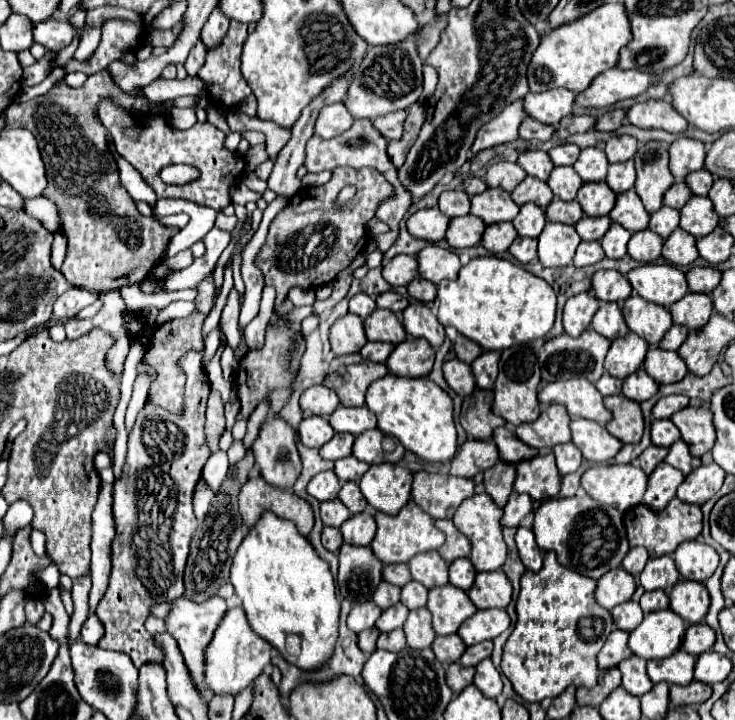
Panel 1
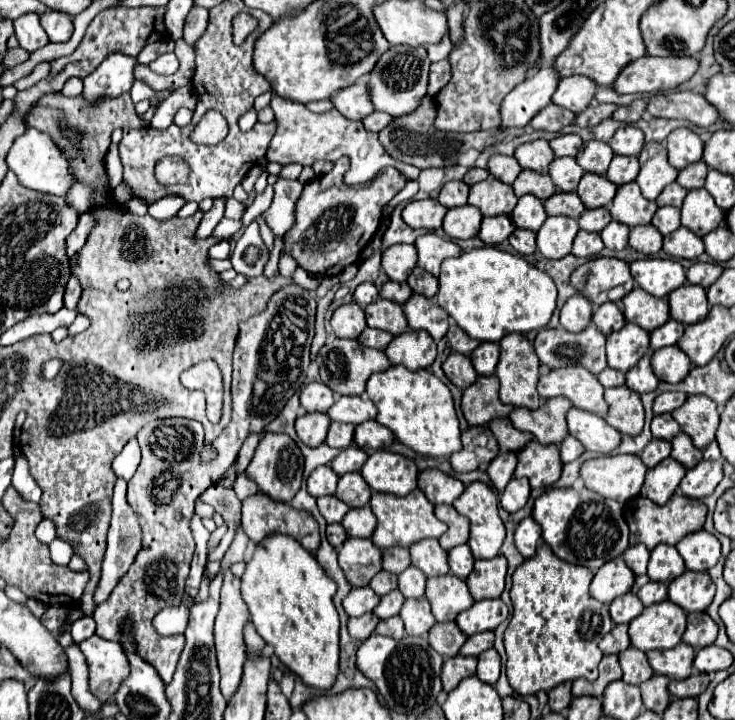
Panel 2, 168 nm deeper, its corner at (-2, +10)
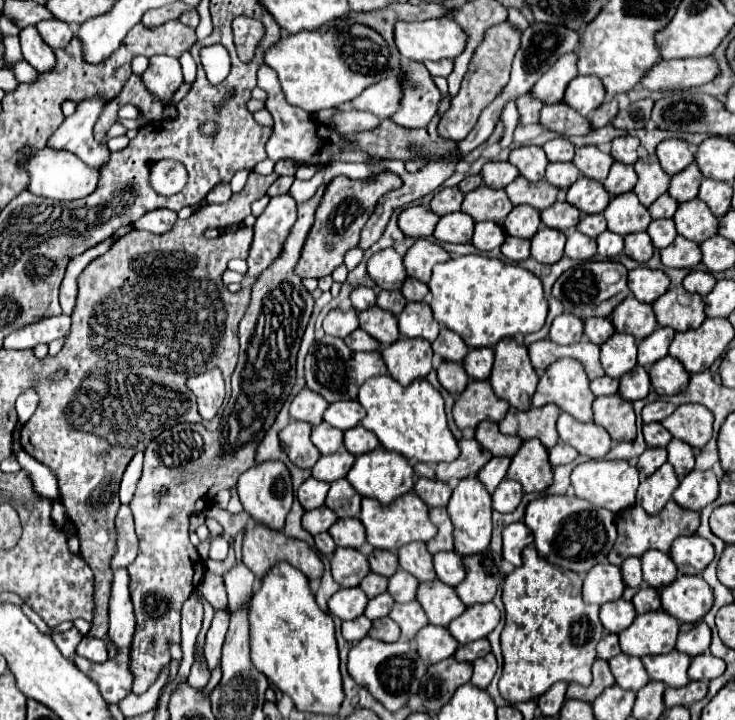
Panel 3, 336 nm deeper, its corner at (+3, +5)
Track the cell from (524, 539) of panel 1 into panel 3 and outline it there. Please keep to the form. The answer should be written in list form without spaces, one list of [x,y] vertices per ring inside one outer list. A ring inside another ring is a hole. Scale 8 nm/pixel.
[[[511,523],[503,529],[503,559],[511,565],[521,565],[521,551],[533,543],[533,535],[525,523]]]

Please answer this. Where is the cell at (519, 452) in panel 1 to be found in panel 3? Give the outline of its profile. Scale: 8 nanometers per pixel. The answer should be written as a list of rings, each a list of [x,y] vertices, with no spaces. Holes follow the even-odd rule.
[[[481,421],[475,429],[475,439],[489,449],[495,457],[513,457],[515,451],[521,447],[521,439],[517,435],[503,435],[493,421]]]

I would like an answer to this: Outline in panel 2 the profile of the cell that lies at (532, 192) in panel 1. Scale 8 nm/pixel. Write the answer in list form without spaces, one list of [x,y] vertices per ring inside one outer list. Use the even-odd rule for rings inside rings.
[[[522,170],[512,184],[514,194],[520,198],[524,194],[534,194],[540,200],[550,198],[556,192],[556,186],[548,174],[538,174],[534,170]]]

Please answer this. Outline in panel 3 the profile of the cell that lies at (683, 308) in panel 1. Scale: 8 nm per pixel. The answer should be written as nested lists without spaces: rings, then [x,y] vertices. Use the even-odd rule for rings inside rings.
[[[669,289],[665,295],[661,295],[653,303],[653,311],[655,311],[657,323],[661,327],[673,327],[675,331],[695,329],[705,319],[703,297],[695,295],[695,293],[681,291],[681,289]],[[679,293],[685,293],[691,299],[691,303],[689,305],[681,305],[679,303]]]

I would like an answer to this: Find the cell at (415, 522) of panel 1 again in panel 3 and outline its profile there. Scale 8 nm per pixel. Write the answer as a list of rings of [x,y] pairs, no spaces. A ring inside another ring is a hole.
[[[415,493],[401,495],[389,505],[381,505],[377,499],[363,497],[361,523],[367,529],[367,543],[371,543],[377,549],[387,549],[393,553],[397,553],[399,547],[411,541],[427,543],[429,539],[433,539],[433,535],[437,535],[437,527],[433,527],[433,523],[429,521],[429,507]]]

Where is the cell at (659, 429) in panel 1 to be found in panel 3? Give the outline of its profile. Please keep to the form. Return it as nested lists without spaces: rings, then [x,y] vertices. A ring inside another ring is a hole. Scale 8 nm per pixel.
[[[661,423],[643,425],[643,435],[645,435],[647,447],[665,447],[673,439],[671,433]]]

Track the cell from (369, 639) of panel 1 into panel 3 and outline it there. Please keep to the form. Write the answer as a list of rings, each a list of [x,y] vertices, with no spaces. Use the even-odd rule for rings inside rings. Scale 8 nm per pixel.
[[[361,615],[357,619],[351,619],[351,621],[343,621],[343,627],[341,627],[341,633],[343,637],[349,641],[349,643],[357,643],[361,641],[367,633],[369,633],[369,627],[371,627],[371,621]]]

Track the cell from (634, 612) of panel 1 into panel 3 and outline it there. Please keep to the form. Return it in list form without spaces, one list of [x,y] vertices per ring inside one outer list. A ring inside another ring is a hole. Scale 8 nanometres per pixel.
[[[617,599],[617,601],[601,605],[601,615],[599,617],[601,617],[603,627],[609,633],[621,633],[623,629],[627,629],[633,623],[637,613],[635,613],[635,607],[633,607],[631,601]]]

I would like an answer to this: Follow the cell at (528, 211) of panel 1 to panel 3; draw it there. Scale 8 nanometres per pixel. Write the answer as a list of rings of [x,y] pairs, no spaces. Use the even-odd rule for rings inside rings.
[[[517,205],[505,219],[505,231],[513,237],[531,239],[541,227],[539,211],[529,205]]]

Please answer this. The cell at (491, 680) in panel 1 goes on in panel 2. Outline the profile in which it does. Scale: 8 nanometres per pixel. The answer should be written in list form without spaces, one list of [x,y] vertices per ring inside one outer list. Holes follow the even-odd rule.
[[[490,648],[478,656],[478,672],[476,676],[486,684],[496,684],[500,676],[500,654]]]

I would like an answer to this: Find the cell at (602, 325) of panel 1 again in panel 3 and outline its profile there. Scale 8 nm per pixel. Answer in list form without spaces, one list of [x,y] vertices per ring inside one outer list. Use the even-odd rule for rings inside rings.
[[[593,317],[585,321],[585,337],[595,345],[605,343],[605,339],[609,339],[613,333],[615,327],[609,317]]]

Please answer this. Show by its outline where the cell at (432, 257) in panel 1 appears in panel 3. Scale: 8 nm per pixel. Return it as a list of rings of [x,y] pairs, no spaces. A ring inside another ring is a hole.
[[[417,239],[405,253],[407,275],[421,279],[423,283],[429,283],[433,265],[445,263],[447,259],[449,259],[449,253],[443,247],[439,247],[437,243],[431,243],[427,239]]]

